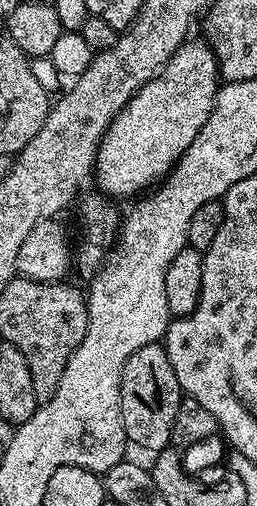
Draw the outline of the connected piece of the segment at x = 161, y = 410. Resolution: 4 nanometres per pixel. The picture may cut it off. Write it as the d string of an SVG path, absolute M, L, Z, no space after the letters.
M150 342L129 360L121 372L121 420L125 424L128 443L132 447L158 452L172 445L173 420L177 420L177 408L185 397L181 384L177 384L177 372L169 364L166 345Z

